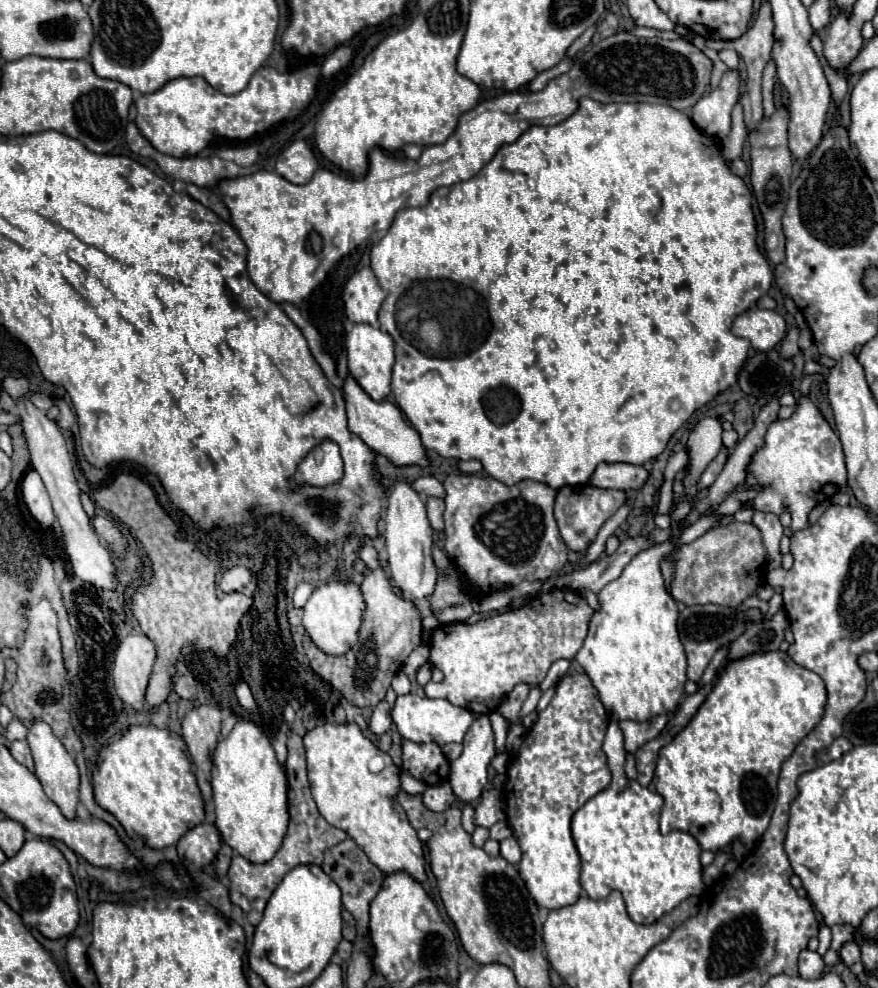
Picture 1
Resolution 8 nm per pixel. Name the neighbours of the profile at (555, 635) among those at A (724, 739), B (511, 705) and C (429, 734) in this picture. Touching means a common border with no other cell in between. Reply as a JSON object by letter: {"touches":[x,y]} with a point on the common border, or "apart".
{"A":"apart","B":{"touches":[510,692]},"C":{"touches":[450,702]}}

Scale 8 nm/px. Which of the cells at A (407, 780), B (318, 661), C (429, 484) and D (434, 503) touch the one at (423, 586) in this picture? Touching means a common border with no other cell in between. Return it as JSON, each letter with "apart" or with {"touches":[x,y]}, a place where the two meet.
{"A":"apart","B":{"touches":[409,596]},"C":{"touches":[416,490]},"D":{"touches":[428,517]}}

